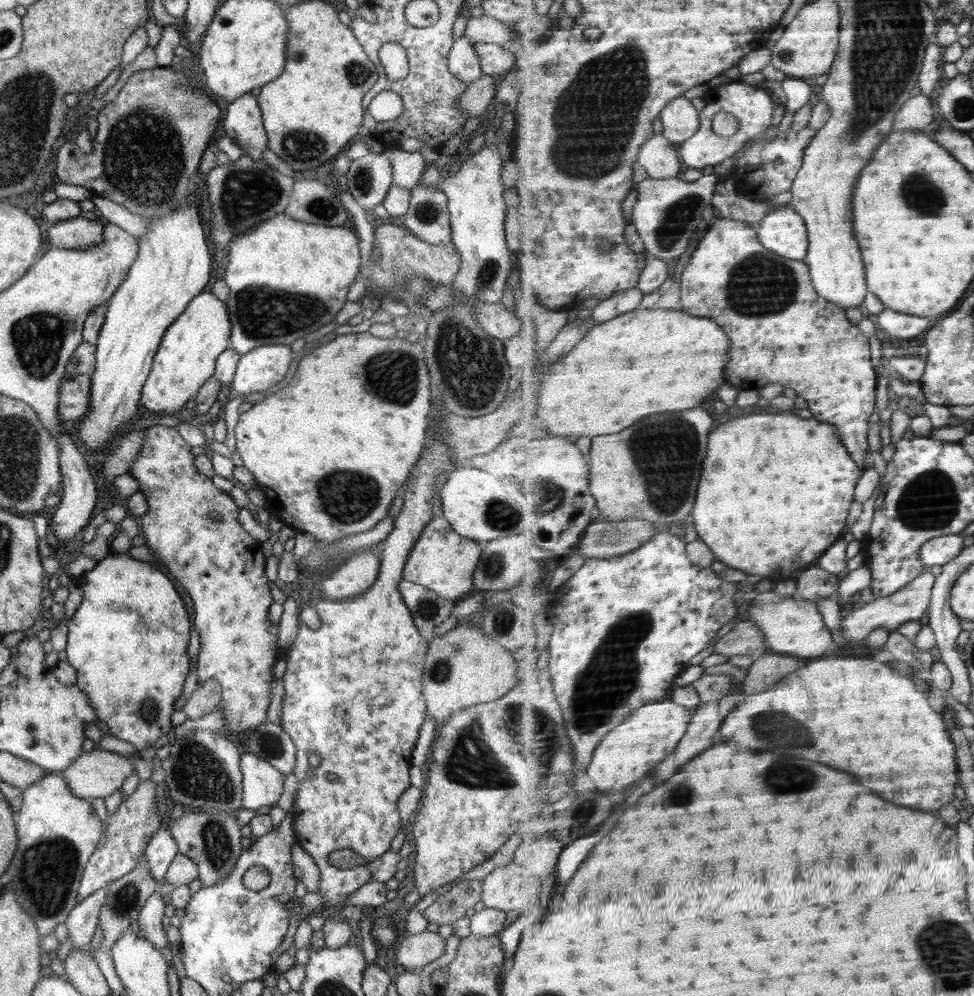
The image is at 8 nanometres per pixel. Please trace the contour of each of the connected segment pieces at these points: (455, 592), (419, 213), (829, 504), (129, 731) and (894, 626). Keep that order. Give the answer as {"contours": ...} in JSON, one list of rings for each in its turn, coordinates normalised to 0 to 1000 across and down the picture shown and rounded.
{"contours":[[[[444,518],[415,564],[413,580],[444,592],[452,600],[472,604],[488,592],[485,577],[491,567],[494,551],[488,542],[472,538],[456,519]]],[[[427,186],[422,192],[415,227],[431,241],[446,246],[463,244],[463,224],[458,196],[451,187]]],[[[772,416],[772,418],[752,422],[743,428],[739,428],[735,434],[731,434],[729,456],[727,456],[727,462],[725,462],[725,474],[723,474],[723,482],[721,482],[721,488],[719,488],[715,514],[713,514],[715,530],[721,538],[721,542],[727,542],[727,548],[745,566],[760,570],[760,572],[766,572],[770,576],[786,576],[786,578],[801,574],[809,568],[809,580],[811,580],[811,578],[815,578],[815,574],[819,574],[819,568],[821,568],[821,572],[825,572],[834,564],[844,561],[850,551],[862,542],[862,538],[867,537],[867,532],[871,532],[869,529],[871,518],[873,518],[873,512],[875,512],[875,506],[877,506],[877,500],[879,500],[879,488],[883,486],[886,473],[881,463],[871,452],[860,429],[854,425],[846,425],[838,419],[828,422],[828,420],[817,418],[817,416]]],[[[115,555],[103,562],[97,572],[79,580],[84,590],[84,605],[69,627],[67,654],[70,667],[78,672],[77,689],[88,697],[100,721],[111,727],[116,739],[133,745],[143,756],[179,732],[175,719],[180,715],[177,709],[193,679],[193,663],[185,663],[191,659],[197,627],[179,586],[154,564],[136,562],[131,558]]],[[[953,571],[951,574],[947,574],[932,589],[919,594],[916,598],[899,600],[897,604],[891,606],[880,605],[876,607],[871,612],[869,622],[867,622],[866,637],[875,645],[885,645],[887,641],[890,642],[901,631],[917,635],[933,624],[946,623],[953,616],[953,612],[956,612],[961,586],[962,579]]]]}

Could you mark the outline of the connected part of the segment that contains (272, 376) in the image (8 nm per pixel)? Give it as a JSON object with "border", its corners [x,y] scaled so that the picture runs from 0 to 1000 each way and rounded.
{"border":[[[271,346],[251,355],[238,381],[238,392],[246,398],[275,392],[287,384],[302,358],[294,346]]]}

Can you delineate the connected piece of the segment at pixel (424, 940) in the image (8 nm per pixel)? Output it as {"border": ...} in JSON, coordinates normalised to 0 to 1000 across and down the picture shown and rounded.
{"border":[[[435,934],[409,944],[407,964],[416,972],[434,972],[456,958],[457,942],[451,936]]]}

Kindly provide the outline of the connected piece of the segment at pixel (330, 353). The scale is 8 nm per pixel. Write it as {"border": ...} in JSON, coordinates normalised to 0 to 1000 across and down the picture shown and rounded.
{"border":[[[378,332],[347,336],[347,339],[343,339],[335,347],[314,355],[306,364],[298,388],[292,388],[282,395],[274,396],[271,402],[259,407],[255,413],[246,415],[240,432],[242,452],[249,468],[261,477],[262,484],[273,498],[274,505],[271,510],[279,516],[278,518],[284,519],[292,528],[297,528],[304,534],[316,534],[324,542],[337,545],[384,530],[397,519],[409,492],[411,493],[418,486],[417,481],[432,460],[431,455],[436,451],[437,435],[440,430],[439,419],[444,413],[441,379],[432,342],[422,344],[409,338],[389,339]]]}

